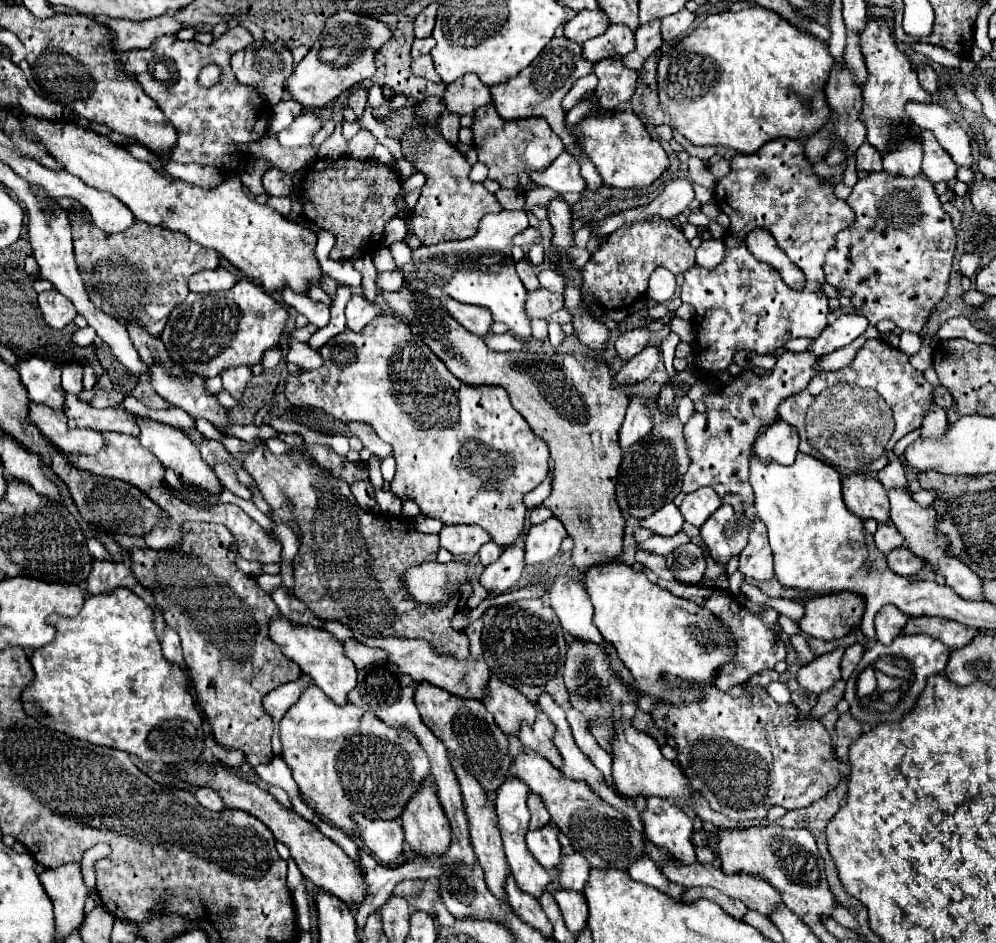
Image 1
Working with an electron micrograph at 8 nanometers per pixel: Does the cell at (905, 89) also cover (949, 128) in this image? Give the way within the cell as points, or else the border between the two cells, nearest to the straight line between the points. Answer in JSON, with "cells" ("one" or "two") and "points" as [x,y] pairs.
{"cells":"two","points":[[920,130],[919,127],[917,127],[910,120],[910,117],[905,113],[905,103],[907,103],[907,101],[932,102]]}

